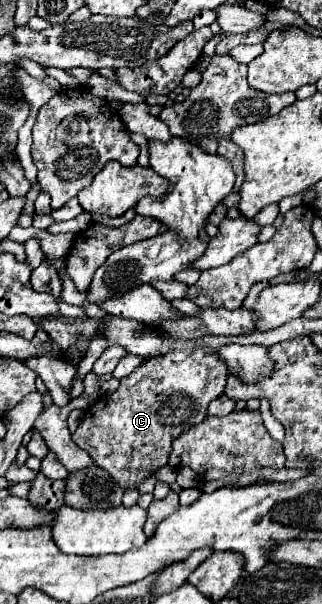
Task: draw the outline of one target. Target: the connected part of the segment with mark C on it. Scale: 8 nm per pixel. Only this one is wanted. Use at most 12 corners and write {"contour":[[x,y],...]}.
{"contour":[[210,348],[150,358],[72,434],[122,490],[224,394]]}

